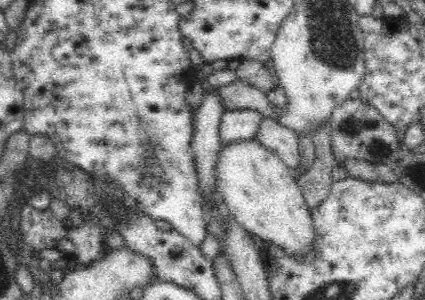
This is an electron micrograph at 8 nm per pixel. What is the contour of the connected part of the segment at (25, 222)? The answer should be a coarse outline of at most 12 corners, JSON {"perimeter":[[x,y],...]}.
{"perimeter":[[20,208],[19,232],[36,252],[68,236],[49,209]]}

